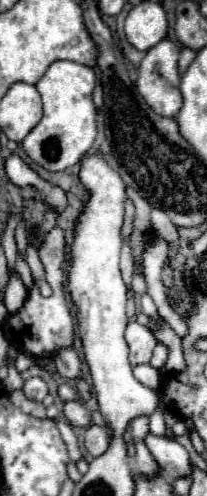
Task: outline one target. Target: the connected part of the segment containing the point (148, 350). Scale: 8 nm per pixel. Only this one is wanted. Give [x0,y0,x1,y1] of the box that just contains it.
[126,322,158,366]

